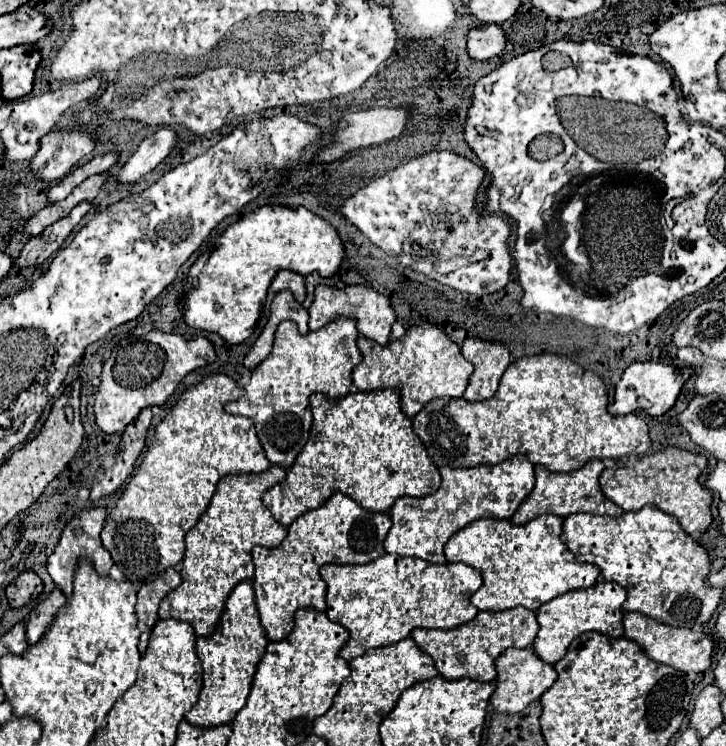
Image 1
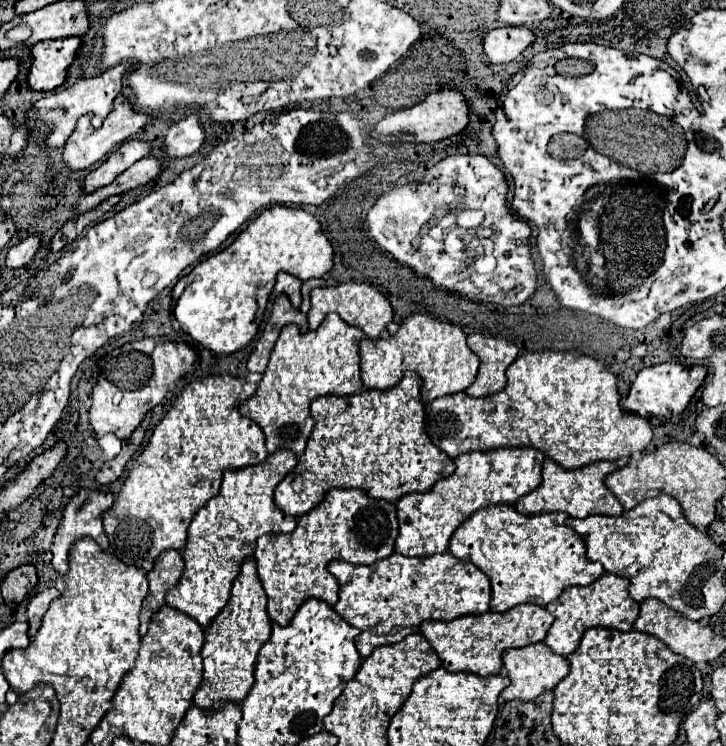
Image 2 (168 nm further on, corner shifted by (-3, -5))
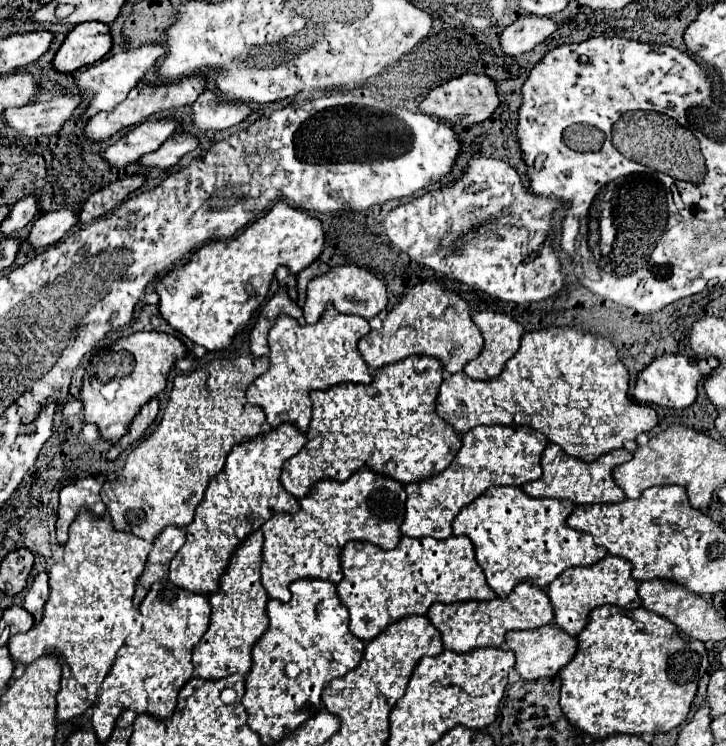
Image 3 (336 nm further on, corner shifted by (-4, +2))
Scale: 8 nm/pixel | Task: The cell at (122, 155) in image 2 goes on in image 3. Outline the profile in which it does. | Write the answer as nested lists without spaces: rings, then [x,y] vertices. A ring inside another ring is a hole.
[[[148,119],[128,131],[122,139],[110,145],[104,153],[104,161],[110,167],[126,167],[138,161],[142,155],[152,153],[178,129],[176,121],[168,119]]]

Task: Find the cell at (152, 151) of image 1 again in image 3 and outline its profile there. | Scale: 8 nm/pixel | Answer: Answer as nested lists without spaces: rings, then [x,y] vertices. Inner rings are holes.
[[[204,91],[192,103],[192,123],[200,133],[220,131],[240,123],[250,109],[246,105],[234,105],[220,99],[214,91]]]

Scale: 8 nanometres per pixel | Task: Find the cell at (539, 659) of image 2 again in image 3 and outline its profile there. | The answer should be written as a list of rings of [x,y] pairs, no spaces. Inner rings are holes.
[[[556,623],[532,629],[532,631],[510,631],[506,635],[506,649],[510,649],[516,655],[514,669],[520,673],[524,681],[542,679],[542,677],[554,677],[576,653],[576,639],[568,637]]]

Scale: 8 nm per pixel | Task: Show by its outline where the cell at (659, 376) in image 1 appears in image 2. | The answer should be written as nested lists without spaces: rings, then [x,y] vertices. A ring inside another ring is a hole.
[[[655,364],[649,368],[643,368],[631,390],[629,396],[625,400],[625,408],[633,414],[645,416],[645,414],[653,414],[653,416],[679,416],[687,404],[691,402],[693,394],[697,392],[697,388],[703,384],[707,376],[707,368],[705,366],[681,366],[681,364]]]

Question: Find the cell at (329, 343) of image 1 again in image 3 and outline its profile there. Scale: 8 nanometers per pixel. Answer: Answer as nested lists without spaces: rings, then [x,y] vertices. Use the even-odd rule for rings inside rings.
[[[332,305],[324,311],[316,325],[300,325],[290,315],[280,315],[268,333],[270,369],[260,375],[246,391],[246,399],[266,413],[270,427],[290,423],[306,433],[312,419],[310,391],[328,389],[336,383],[370,383],[372,375],[364,363],[358,341],[370,331],[366,319],[358,315],[338,313]]]

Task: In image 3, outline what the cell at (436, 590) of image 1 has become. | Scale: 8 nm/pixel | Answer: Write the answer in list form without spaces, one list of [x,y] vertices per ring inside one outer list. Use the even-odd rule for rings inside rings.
[[[452,535],[442,541],[432,537],[402,537],[396,549],[390,551],[372,543],[352,541],[344,545],[340,561],[344,579],[338,585],[338,597],[350,613],[350,631],[362,641],[372,641],[388,625],[408,615],[424,615],[434,603],[448,605],[458,601],[488,601],[496,597],[476,561],[472,541],[464,535]]]

